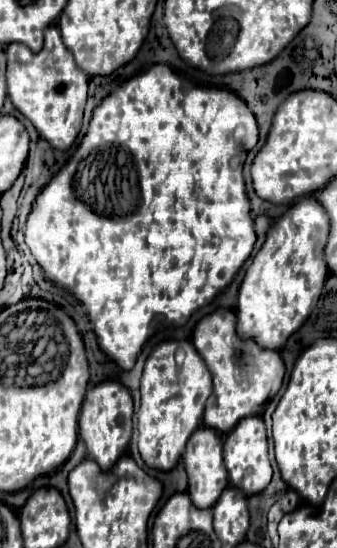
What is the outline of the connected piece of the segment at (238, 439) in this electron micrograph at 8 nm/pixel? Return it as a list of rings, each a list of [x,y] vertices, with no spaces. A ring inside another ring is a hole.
[[[259,415],[243,417],[227,435],[223,441],[223,457],[229,471],[229,483],[237,489],[241,489],[245,495],[253,495],[263,491],[271,481],[271,461],[269,461],[269,445],[267,445],[267,433],[265,423]]]

